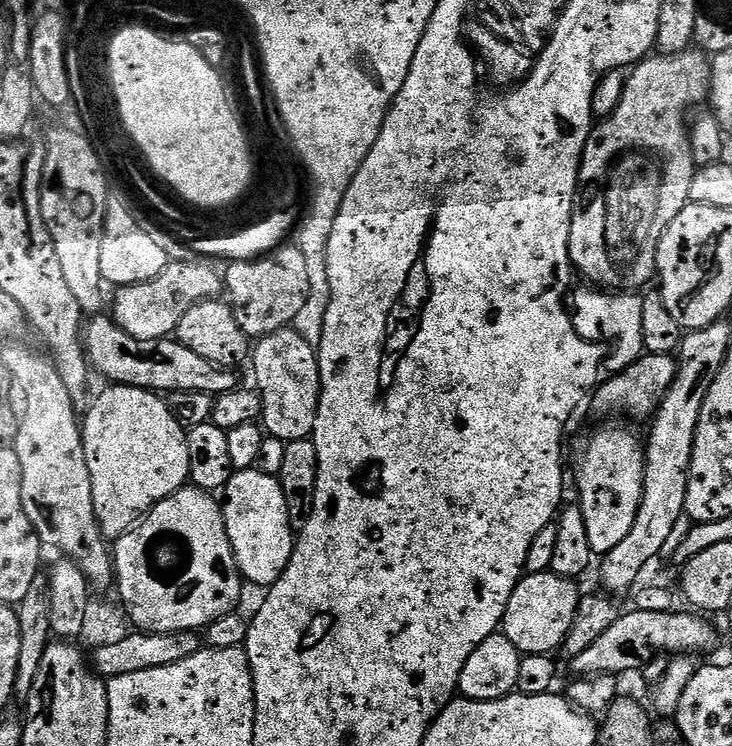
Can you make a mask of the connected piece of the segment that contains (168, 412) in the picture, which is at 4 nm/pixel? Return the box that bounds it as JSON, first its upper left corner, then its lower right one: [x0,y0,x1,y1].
[82,384,189,541]

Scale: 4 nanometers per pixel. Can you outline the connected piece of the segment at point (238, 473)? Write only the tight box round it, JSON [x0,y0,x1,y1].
[222,467,294,584]

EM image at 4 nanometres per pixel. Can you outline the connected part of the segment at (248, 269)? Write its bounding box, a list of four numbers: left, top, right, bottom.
[222,242,310,338]

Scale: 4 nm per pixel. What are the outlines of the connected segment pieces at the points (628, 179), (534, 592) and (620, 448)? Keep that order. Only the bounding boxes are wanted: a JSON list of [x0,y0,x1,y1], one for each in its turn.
[[570,50,712,294],[502,570,582,655],[576,424,646,557]]

